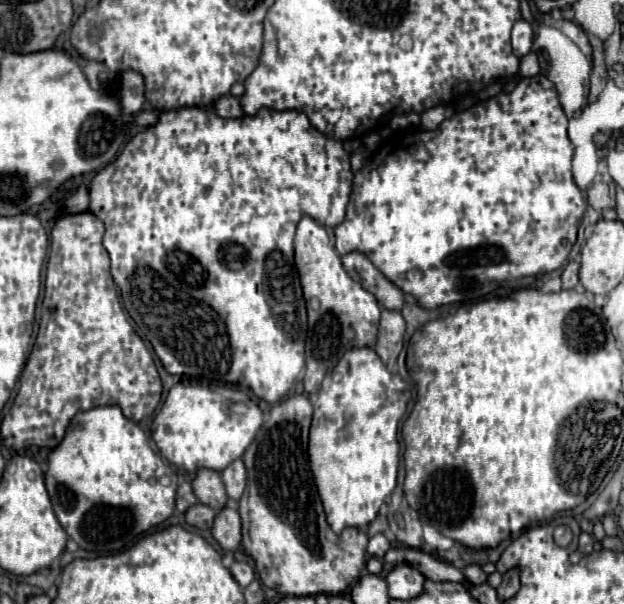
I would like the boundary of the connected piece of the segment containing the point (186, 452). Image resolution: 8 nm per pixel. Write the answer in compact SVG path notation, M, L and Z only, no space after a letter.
M179 382L152 421L152 439L158 451L178 469L196 473L200 469L224 471L228 463L240 459L254 441L262 425L260 407L250 401L244 391L224 387L209 387L199 383Z

